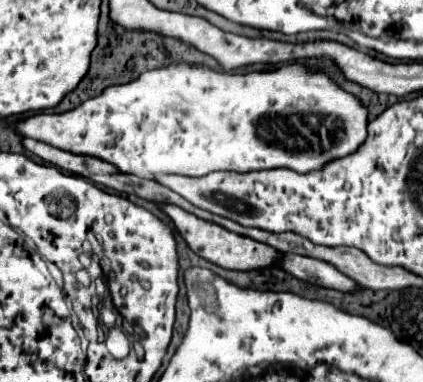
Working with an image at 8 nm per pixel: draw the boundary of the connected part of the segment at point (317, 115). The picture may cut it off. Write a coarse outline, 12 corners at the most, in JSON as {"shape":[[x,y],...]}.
{"shape":[[180,61],[16,131],[122,173],[320,171],[368,137],[322,69]]}

